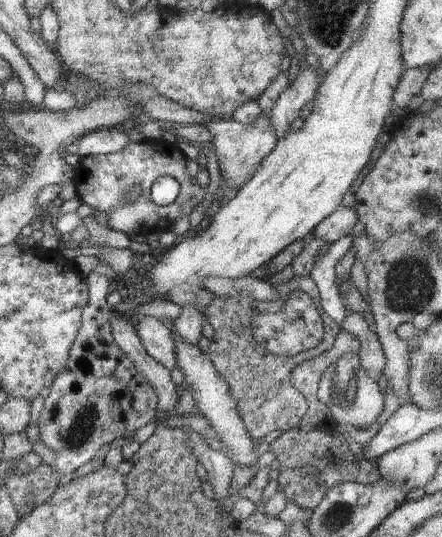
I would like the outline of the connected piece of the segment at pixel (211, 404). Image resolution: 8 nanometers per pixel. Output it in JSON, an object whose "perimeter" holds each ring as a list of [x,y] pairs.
{"perimeter":[[[162,320],[162,322],[172,331],[172,340],[175,344],[174,352],[176,352],[176,368],[184,374],[185,386],[190,391],[192,402],[196,406],[198,414],[210,422],[210,425],[218,434],[217,437],[232,452],[227,457],[232,458],[234,463],[238,462],[245,467],[253,465],[258,455],[252,450],[258,444],[254,444],[250,440],[251,435],[246,424],[242,421],[242,417],[238,415],[237,401],[231,394],[230,386],[222,376],[218,375],[218,372],[214,369],[214,363],[210,361],[208,355],[203,354],[198,344],[188,344],[181,336],[177,335],[175,328],[173,328],[173,320]]]}

